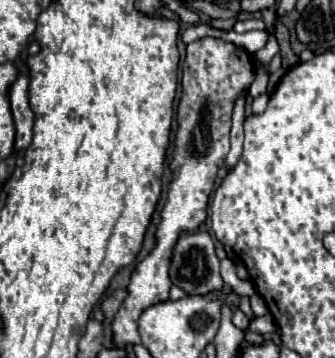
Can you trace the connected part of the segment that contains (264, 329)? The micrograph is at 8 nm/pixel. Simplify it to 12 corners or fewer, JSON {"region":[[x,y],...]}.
{"region":[[271,314],[252,319],[248,330],[264,335],[278,328]]}

